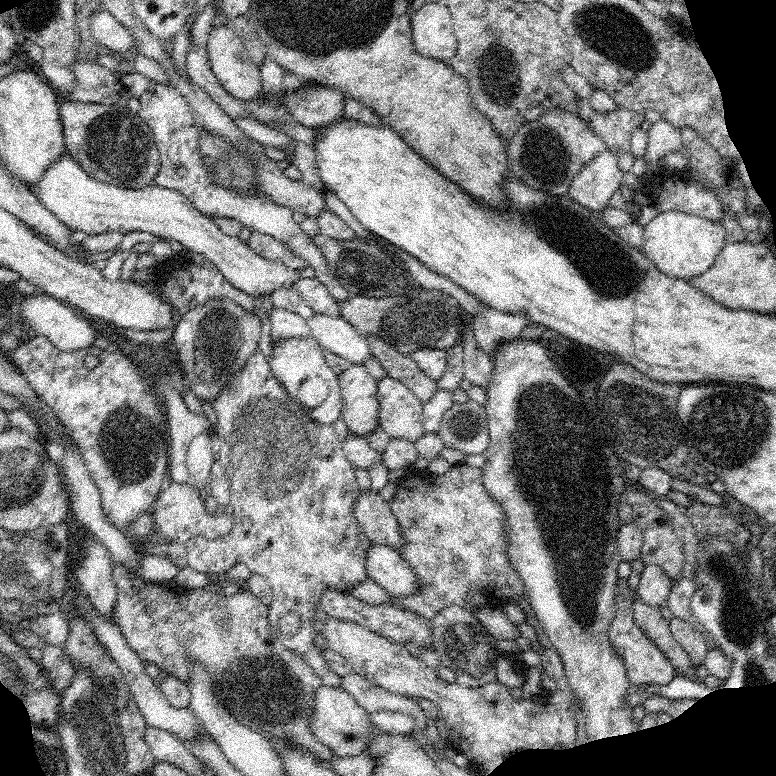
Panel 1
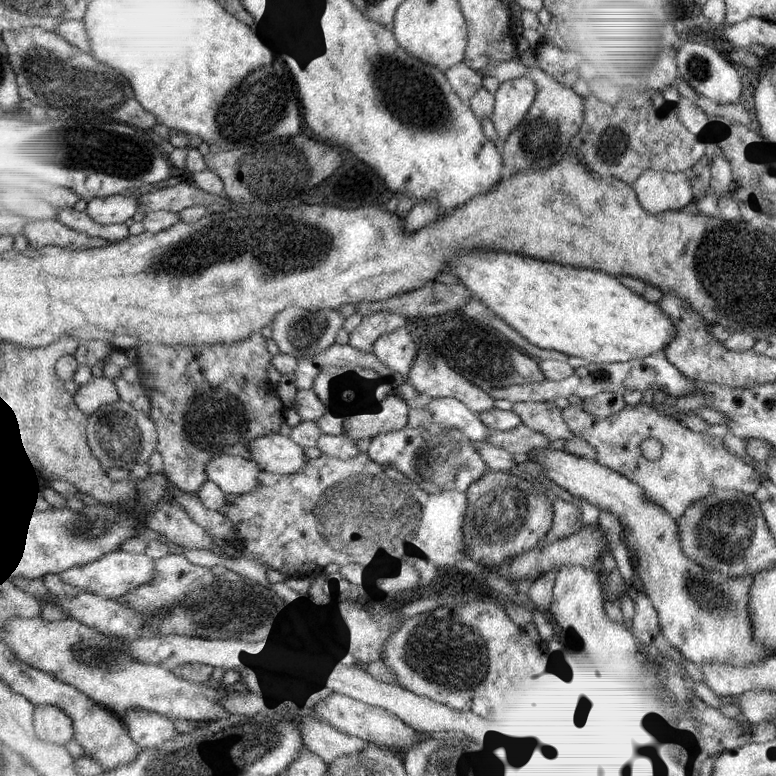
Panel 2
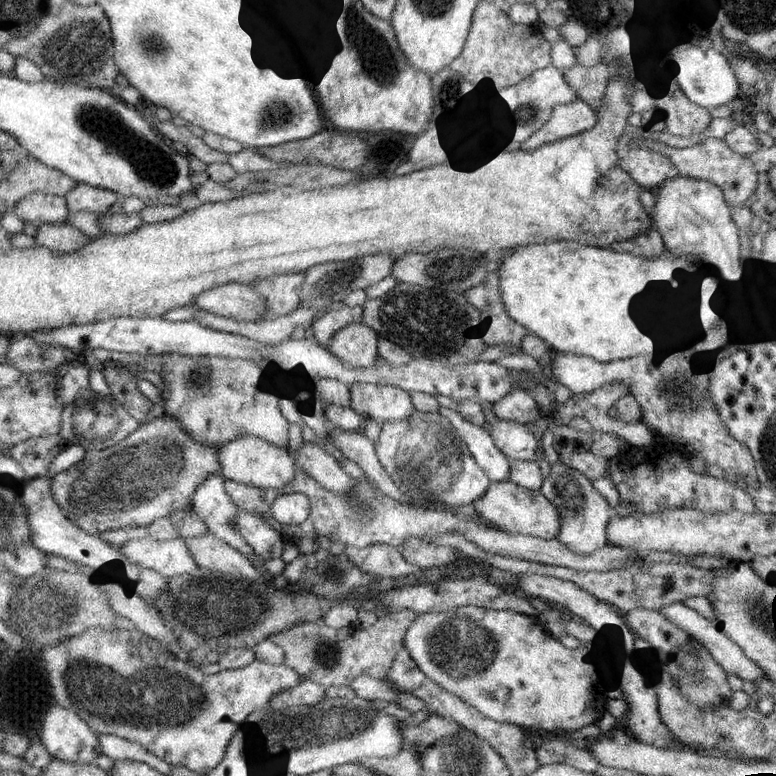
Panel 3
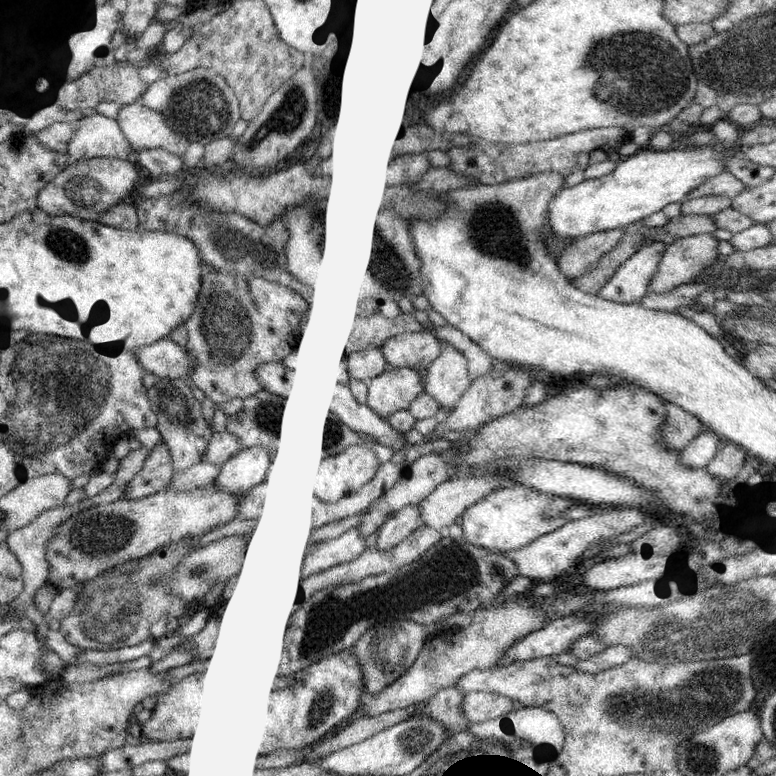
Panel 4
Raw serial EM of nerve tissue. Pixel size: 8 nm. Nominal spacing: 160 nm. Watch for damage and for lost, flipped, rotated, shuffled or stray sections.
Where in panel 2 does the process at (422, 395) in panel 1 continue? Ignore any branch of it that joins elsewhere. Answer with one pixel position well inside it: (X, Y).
(341, 355)

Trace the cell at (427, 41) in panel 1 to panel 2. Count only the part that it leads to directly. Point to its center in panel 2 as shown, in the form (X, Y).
(656, 192)

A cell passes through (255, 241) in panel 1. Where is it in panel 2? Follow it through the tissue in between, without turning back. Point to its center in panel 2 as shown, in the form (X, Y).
(543, 417)

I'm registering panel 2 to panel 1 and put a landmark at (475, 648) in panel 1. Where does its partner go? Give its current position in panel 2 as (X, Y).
(122, 427)

